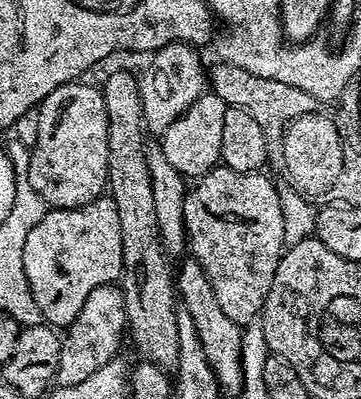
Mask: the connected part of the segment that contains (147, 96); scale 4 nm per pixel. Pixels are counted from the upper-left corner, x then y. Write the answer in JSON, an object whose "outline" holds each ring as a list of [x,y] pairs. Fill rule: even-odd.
{"outline":[[[174,41],[170,45],[166,45],[162,49],[158,49],[155,53],[149,58],[150,66],[147,67],[143,73],[140,73],[140,80],[138,83],[138,90],[140,91],[140,99],[142,100],[142,120],[144,122],[145,128],[147,130],[150,129],[154,132],[154,135],[160,135],[162,132],[167,129],[177,118],[178,116],[183,113],[184,111],[188,111],[188,107],[192,107],[192,103],[196,103],[196,99],[200,96],[201,93],[207,92],[208,89],[208,77],[207,74],[204,72],[204,65],[202,69],[202,57],[197,48],[193,45],[187,45],[184,41]]]}

